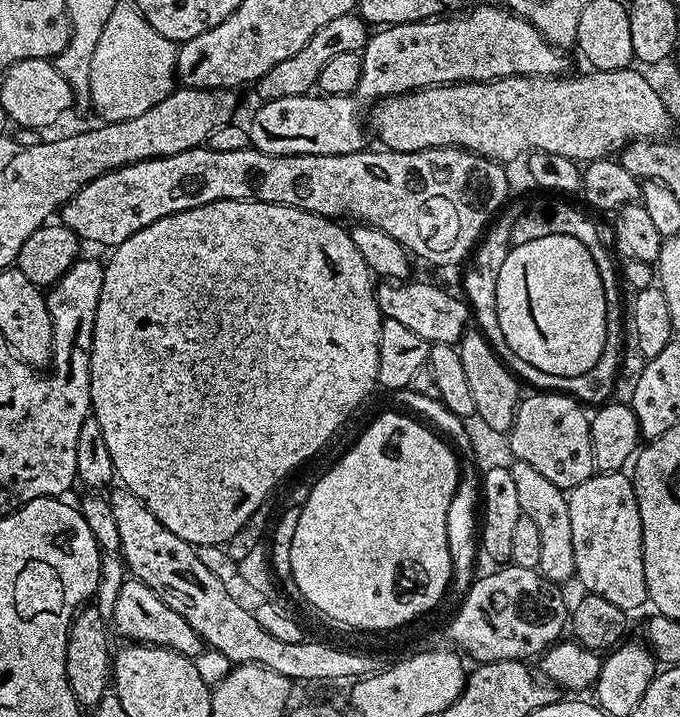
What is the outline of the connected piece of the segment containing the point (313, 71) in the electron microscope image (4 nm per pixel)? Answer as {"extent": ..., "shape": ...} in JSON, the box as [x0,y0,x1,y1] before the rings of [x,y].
{"extent":[254,14,369,101],"shape":[[[358,14],[334,18],[329,24],[322,26],[322,30],[318,30],[318,34],[314,34],[314,38],[310,38],[310,42],[306,42],[306,46],[302,46],[302,50],[298,50],[298,54],[278,62],[278,66],[270,66],[270,70],[266,70],[264,77],[255,81],[254,89],[256,88],[257,94],[260,95],[259,99],[265,101],[287,96],[309,95],[320,83],[322,66],[326,62],[330,62],[330,58],[334,58],[334,54],[360,52],[367,44],[369,35],[369,25],[365,24]]]}

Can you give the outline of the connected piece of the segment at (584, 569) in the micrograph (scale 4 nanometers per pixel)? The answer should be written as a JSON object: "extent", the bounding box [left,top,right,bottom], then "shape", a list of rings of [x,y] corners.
{"extent":[567,471,649,613],"shape":[[[623,471],[594,474],[567,493],[570,506],[572,564],[585,593],[606,598],[631,613],[649,603],[642,550],[642,522],[636,492]]]}

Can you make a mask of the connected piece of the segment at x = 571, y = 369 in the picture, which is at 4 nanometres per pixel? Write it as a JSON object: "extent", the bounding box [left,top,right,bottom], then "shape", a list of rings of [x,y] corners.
{"extent":[497,234,606,376],"shape":[[[554,234],[508,249],[498,273],[497,314],[508,352],[559,376],[586,374],[606,346],[606,294],[596,260],[576,237]]]}

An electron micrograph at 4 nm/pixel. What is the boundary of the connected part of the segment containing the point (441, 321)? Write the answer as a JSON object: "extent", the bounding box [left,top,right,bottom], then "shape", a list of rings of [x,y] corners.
{"extent":[376,282,470,345],"shape":[[[384,282],[376,288],[376,301],[381,317],[398,318],[402,326],[410,326],[414,334],[422,334],[432,344],[459,345],[470,324],[470,308],[459,295],[451,296],[436,284],[408,284],[409,282]]]}

